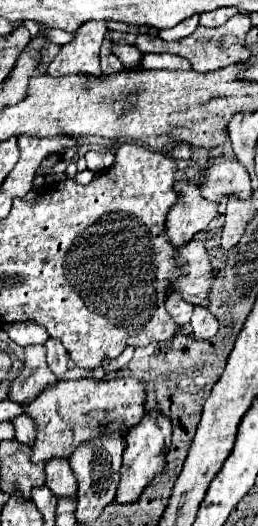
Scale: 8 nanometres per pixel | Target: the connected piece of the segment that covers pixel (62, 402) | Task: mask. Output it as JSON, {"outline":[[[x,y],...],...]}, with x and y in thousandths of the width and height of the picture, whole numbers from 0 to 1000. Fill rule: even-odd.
{"outline":[[[457,719],[426,726],[380,726],[380,722],[271,722],[271,726],[225,726],[202,738],[178,738],[132,764],[93,768],[101,787],[116,787],[140,802],[140,844],[124,848],[124,875],[171,878],[202,871],[271,871],[271,863],[326,840],[357,840],[372,833],[395,833],[411,825],[465,825],[488,829],[504,814],[519,814],[550,791],[558,791],[558,768],[566,768],[566,734],[543,719]],[[349,783],[426,783],[426,791],[364,795]]]}

